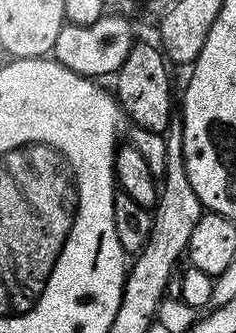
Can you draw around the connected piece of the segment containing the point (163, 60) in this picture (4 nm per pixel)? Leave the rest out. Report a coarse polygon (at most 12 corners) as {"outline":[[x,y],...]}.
{"outline":[[135,41],[113,75],[123,115],[165,135],[176,106],[168,59]]}

